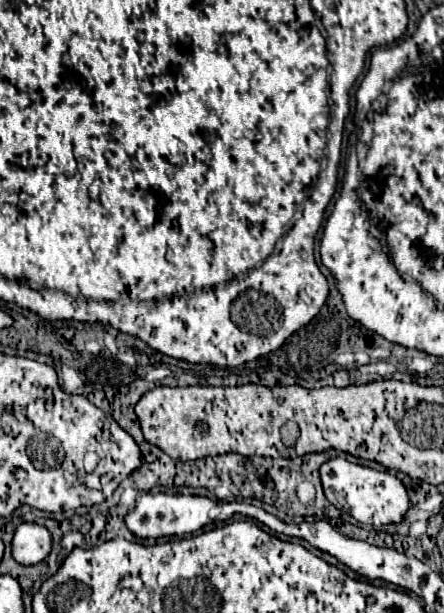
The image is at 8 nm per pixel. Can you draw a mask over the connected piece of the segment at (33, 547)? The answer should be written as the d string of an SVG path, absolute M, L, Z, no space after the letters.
M21 523L11 541L11 555L19 565L37 565L51 551L51 535L43 525Z

